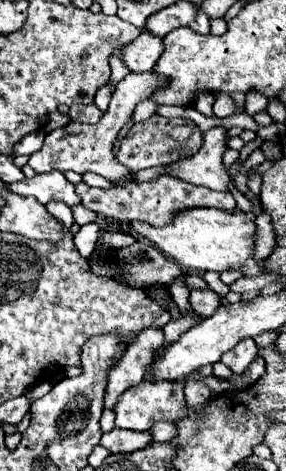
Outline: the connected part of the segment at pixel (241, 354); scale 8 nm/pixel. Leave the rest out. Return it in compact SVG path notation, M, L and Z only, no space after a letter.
M248 338L248 340L242 340L232 352L224 354L224 358L220 358L220 362L226 364L234 374L242 374L256 356L258 356L258 348L256 348L254 340Z

